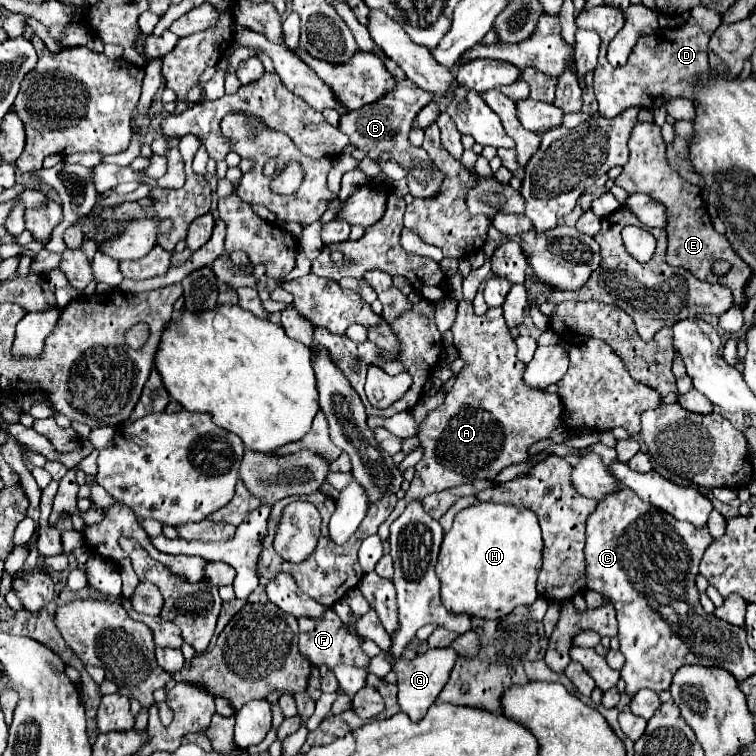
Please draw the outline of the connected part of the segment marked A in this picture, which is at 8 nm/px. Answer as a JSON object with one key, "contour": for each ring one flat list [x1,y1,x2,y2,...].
{"contour":[[461,300,451,332,455,336,455,348,459,356,467,360,467,366,457,374,443,404,431,410,421,422,419,440,423,458,415,468,407,496,397,502,395,510,379,527,382,541,389,538,391,523,405,510,409,500,423,500,427,494,473,480,495,478,503,468,525,462,529,456,527,448,547,438,551,430,563,422,563,406,557,394,527,390,527,386,523,386,521,374,525,364,515,356,517,346,503,322,501,308,489,308,483,316,475,316,473,306]]}

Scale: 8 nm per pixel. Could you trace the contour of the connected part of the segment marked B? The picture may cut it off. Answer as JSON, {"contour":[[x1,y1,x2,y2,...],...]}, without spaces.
{"contour":[[405,78,405,80,399,80,395,90,389,92,387,96,383,96,381,102,373,102,371,106,363,106,359,110,345,114,339,124,339,130,349,136,351,144,355,148,367,152,367,156,371,160,377,160,377,162,393,160,393,162,401,164,409,172,407,174,409,192,415,198,435,198,441,192,441,184,445,180,445,174,439,172,439,168,431,162,429,154,423,148,413,148,409,144,411,122,417,116,417,112,431,100,433,100,431,94,427,94,425,90,419,90,413,82,407,82,407,78]]}

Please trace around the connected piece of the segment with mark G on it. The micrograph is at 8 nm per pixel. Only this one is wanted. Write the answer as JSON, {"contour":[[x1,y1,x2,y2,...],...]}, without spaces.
{"contour":[[447,648,447,650,427,650,421,656,415,656,413,660,407,658,393,658,393,672,397,674,397,700,399,700,399,708,401,712,405,712,413,722,421,720,429,706,435,702,435,698,439,696,439,692,443,690,443,686,447,684,447,678,451,674,451,666,455,664,455,650]]}

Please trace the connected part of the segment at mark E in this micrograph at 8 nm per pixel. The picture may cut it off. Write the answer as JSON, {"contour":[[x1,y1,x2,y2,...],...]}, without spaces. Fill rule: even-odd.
{"contour":[[637,122,631,138,629,138,629,162,623,166,623,172,615,180,617,186,621,186,625,192,643,192,661,202,667,210,667,264,669,266,681,266,687,272,691,272,695,278,705,280,705,282,719,282,727,286,733,292,735,304,745,302,745,286,749,284,753,272,751,268,735,254,731,244,723,234,717,234,713,230,711,218,707,214,707,204,701,198,701,188,685,182,675,170,669,168,665,160,665,142,661,138,659,126,653,122],[723,258,733,264,731,272,723,278,715,278,711,274,711,264,713,260]]}

